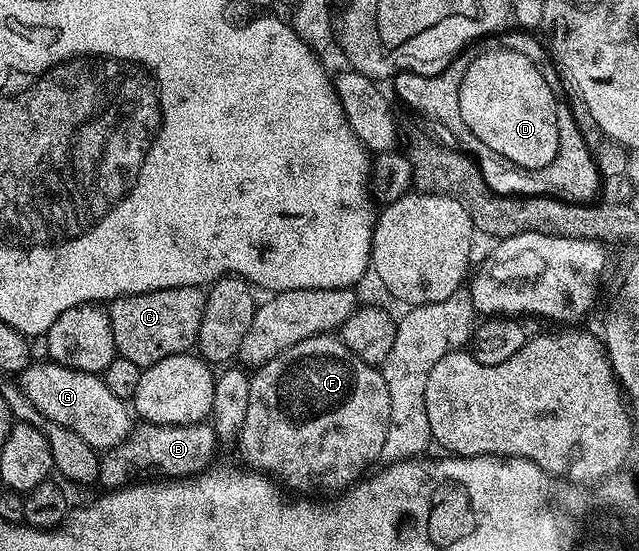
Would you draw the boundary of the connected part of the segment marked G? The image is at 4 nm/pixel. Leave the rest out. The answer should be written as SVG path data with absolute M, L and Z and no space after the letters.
M48 359L34 360L19 374L19 384L27 399L31 399L31 403L46 419L75 431L96 451L115 447L120 441L126 440L131 432L130 406L111 395L104 380L96 373L75 371Z

